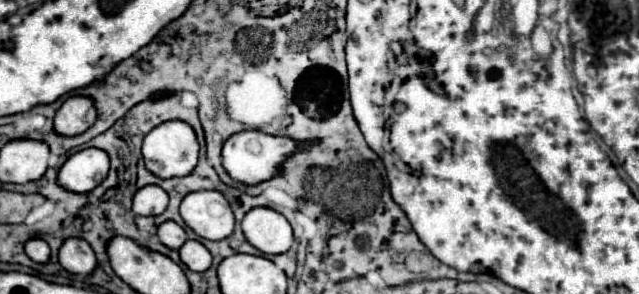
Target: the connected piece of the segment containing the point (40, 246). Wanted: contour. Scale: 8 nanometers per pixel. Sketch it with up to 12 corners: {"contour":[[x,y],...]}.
{"contour":[[33,237],[25,243],[25,253],[45,263],[49,259],[49,245]]}

